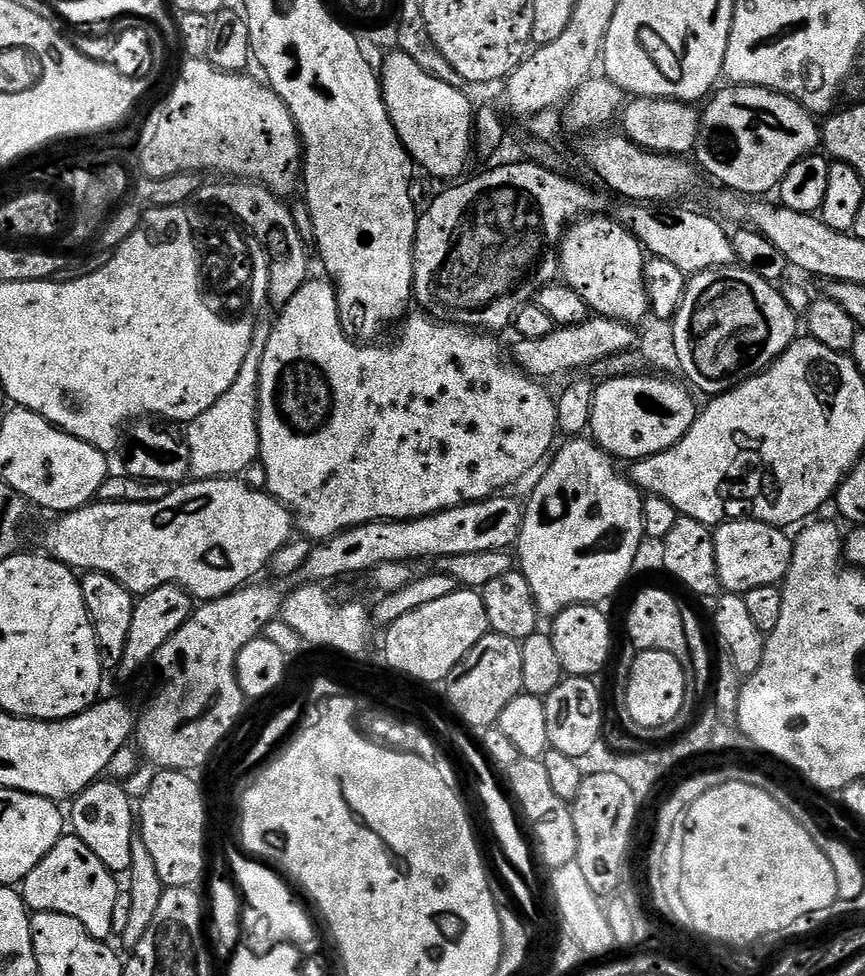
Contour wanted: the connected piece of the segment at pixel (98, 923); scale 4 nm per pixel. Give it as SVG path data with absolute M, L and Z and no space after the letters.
M65 834L60 837L54 850L50 850L50 854L46 854L46 858L38 862L34 870L30 870L30 874L22 882L22 895L33 913L57 912L78 918L78 922L86 926L95 940L107 941L112 936L110 917L114 915L114 902L121 891L116 880L117 877L106 866L102 866L102 861L96 857L94 850L90 850L90 846L86 846L86 842L82 842L75 834Z

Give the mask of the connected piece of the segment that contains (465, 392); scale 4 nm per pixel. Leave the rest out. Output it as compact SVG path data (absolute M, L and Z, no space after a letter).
M310 278L300 287L298 294L290 298L290 302L283 304L279 312L276 324L271 325L270 342L266 342L260 367L258 460L260 464L264 463L264 476L268 479L267 491L288 507L295 527L299 531L301 528L312 542L329 540L348 528L356 528L375 520L417 520L423 516L435 516L437 512L445 512L460 504L489 500L501 490L508 490L511 484L518 483L527 472L534 471L536 467L539 469L557 443L556 401L553 393L548 393L540 385L543 383L539 379L523 372L509 357L507 360L495 335L461 328L458 324L437 322L427 314L412 314L403 321L400 344L375 348L375 343L357 342L345 334L340 324L336 285L327 278Z

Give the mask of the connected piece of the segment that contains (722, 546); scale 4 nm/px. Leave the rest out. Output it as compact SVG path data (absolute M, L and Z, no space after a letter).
M730 520L715 529L716 565L721 589L728 594L758 590L758 586L779 585L792 561L793 541L787 531L757 520Z

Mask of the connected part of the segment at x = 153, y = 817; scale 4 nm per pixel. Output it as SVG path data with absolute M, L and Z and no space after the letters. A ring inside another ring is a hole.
M157 771L150 790L146 790L144 797L138 801L138 834L142 842L146 842L146 850L150 850L150 858L154 858L158 878L162 878L164 885L170 888L191 888L199 885L205 875L200 867L201 807L205 789L196 785L192 778L186 772Z

